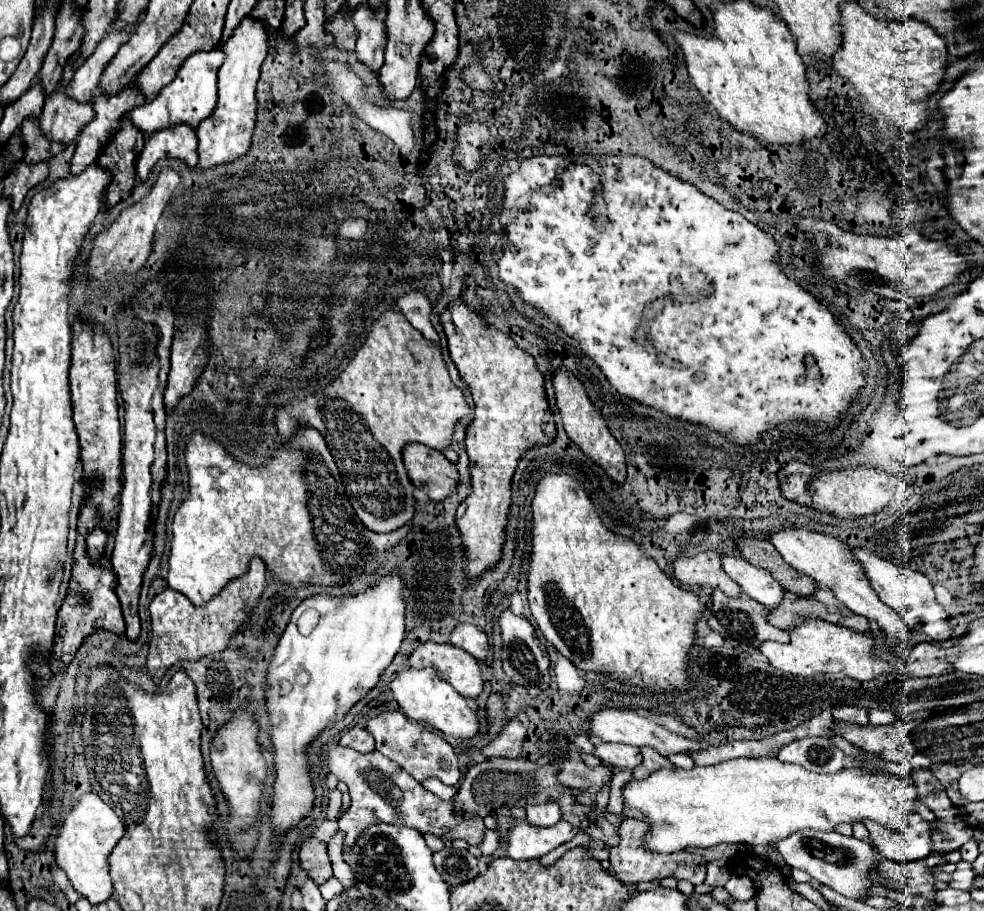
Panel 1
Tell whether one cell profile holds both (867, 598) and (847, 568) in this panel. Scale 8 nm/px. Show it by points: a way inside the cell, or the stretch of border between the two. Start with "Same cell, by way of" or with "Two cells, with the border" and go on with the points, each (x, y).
Same cell, by way of (864, 594)

